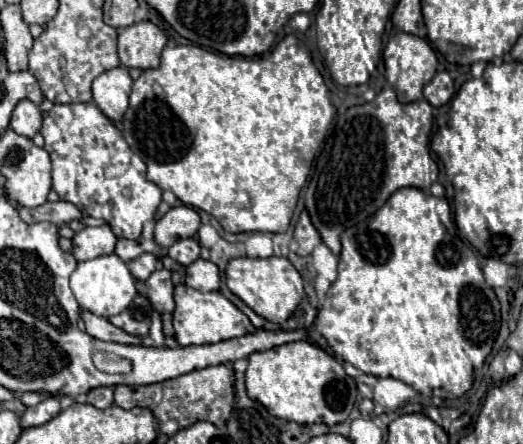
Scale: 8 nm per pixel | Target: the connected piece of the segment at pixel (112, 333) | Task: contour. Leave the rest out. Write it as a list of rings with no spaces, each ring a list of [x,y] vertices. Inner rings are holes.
[[[79,307],[79,317],[83,319],[85,327],[87,327],[87,333],[95,339],[101,339],[101,341],[115,341],[115,343],[131,343],[131,345],[137,345],[139,343],[139,337],[135,335],[127,335],[125,331],[113,327],[105,317],[99,317],[91,311],[85,311]]]

